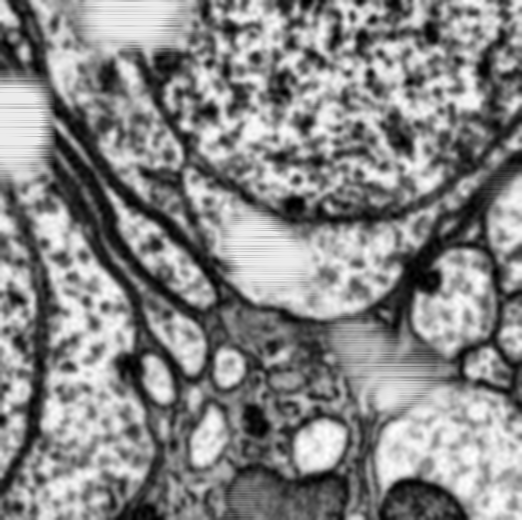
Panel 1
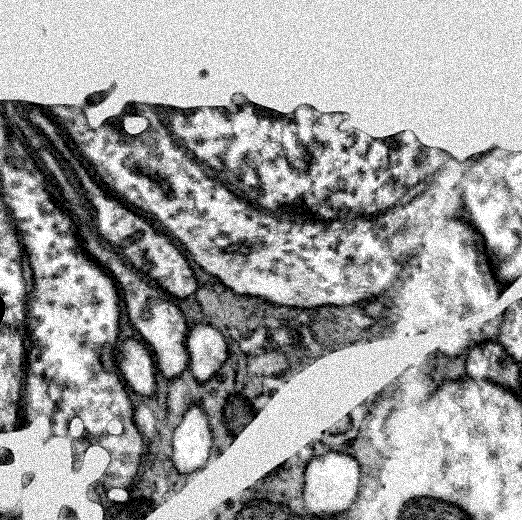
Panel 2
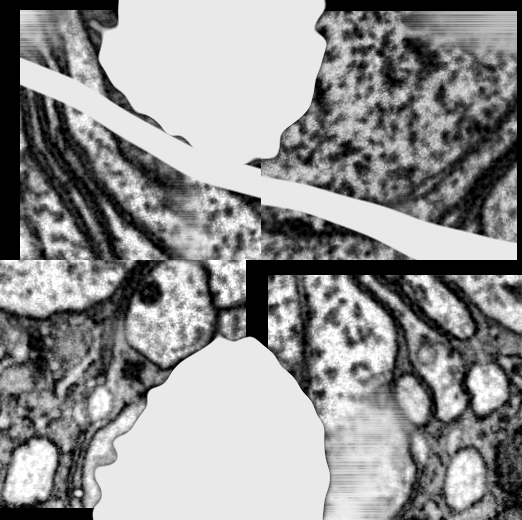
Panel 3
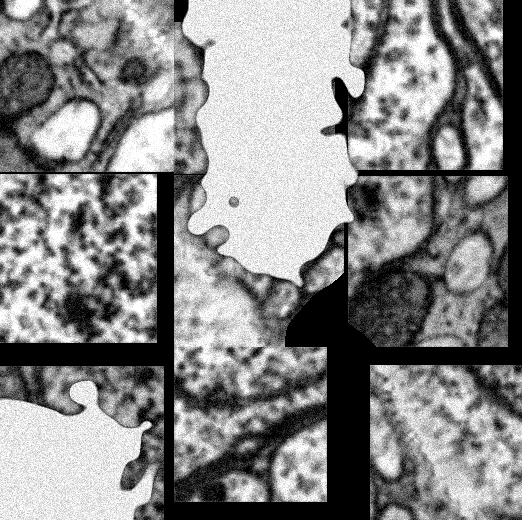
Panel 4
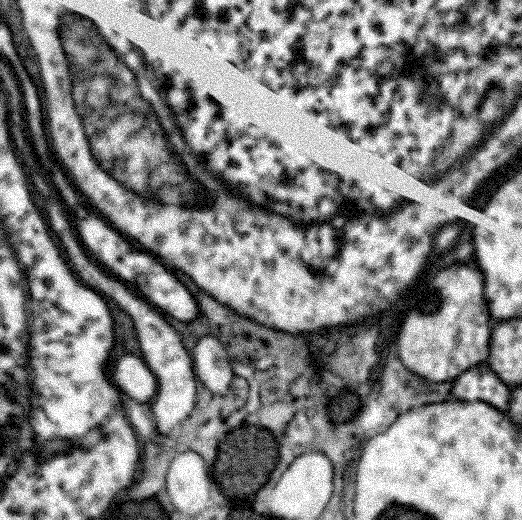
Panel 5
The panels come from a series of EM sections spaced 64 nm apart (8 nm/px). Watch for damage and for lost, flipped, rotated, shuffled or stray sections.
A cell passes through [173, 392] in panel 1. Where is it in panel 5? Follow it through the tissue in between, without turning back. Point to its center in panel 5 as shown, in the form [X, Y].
[131, 374]

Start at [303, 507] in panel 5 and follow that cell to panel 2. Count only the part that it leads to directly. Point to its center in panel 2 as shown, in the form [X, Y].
[332, 479]

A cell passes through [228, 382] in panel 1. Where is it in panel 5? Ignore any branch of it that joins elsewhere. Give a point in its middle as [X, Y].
[215, 370]

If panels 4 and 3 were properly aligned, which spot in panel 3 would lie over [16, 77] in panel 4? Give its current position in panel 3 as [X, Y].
[510, 461]

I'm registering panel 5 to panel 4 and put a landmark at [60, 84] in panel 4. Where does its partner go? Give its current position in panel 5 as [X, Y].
[281, 441]

